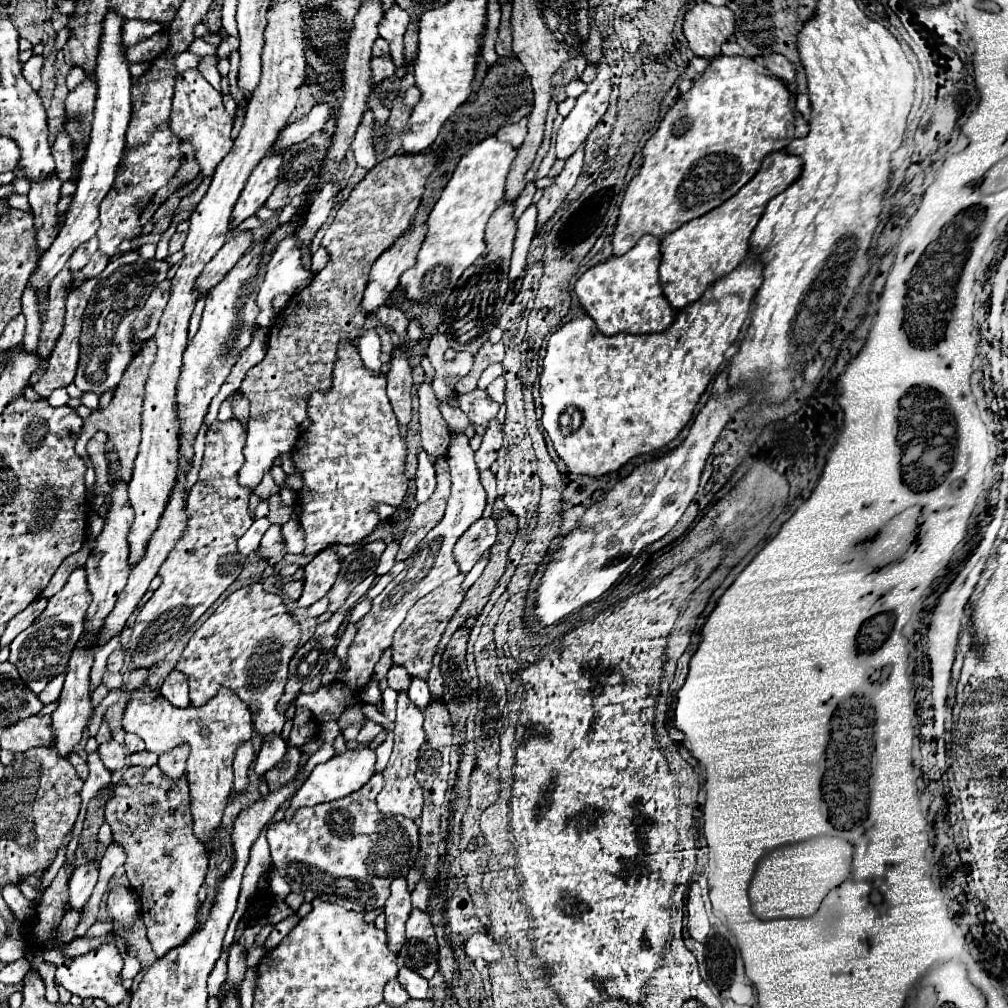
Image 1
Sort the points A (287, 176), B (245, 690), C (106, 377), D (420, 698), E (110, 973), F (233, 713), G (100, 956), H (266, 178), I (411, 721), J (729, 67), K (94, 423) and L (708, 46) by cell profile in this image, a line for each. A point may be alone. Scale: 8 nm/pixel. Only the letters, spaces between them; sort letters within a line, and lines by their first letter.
A
B
C
D
E G
F
H
I
J
K
L

